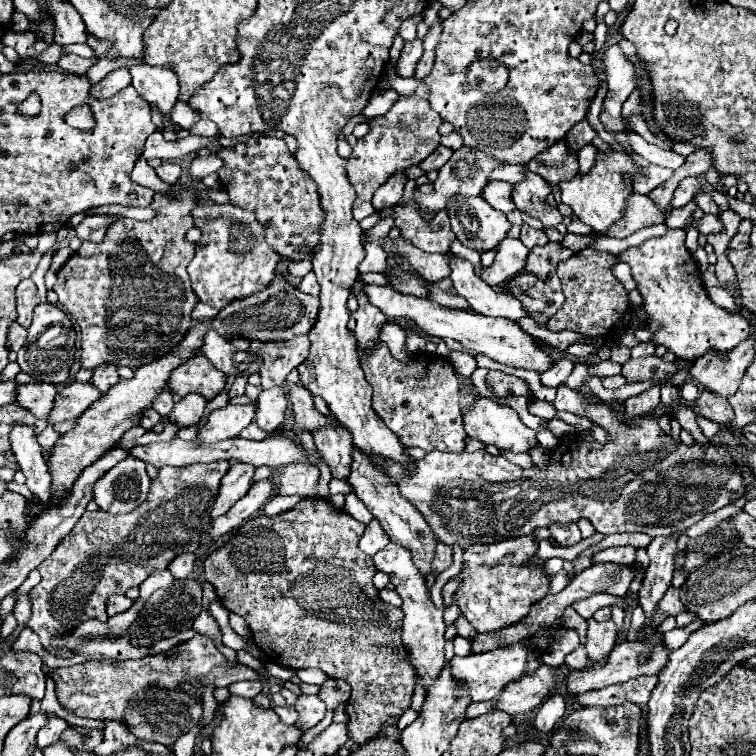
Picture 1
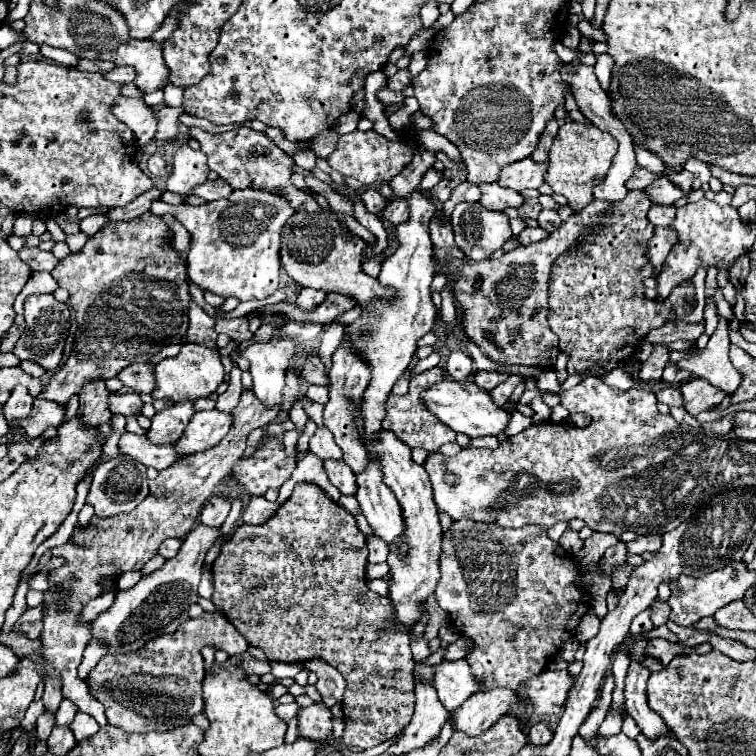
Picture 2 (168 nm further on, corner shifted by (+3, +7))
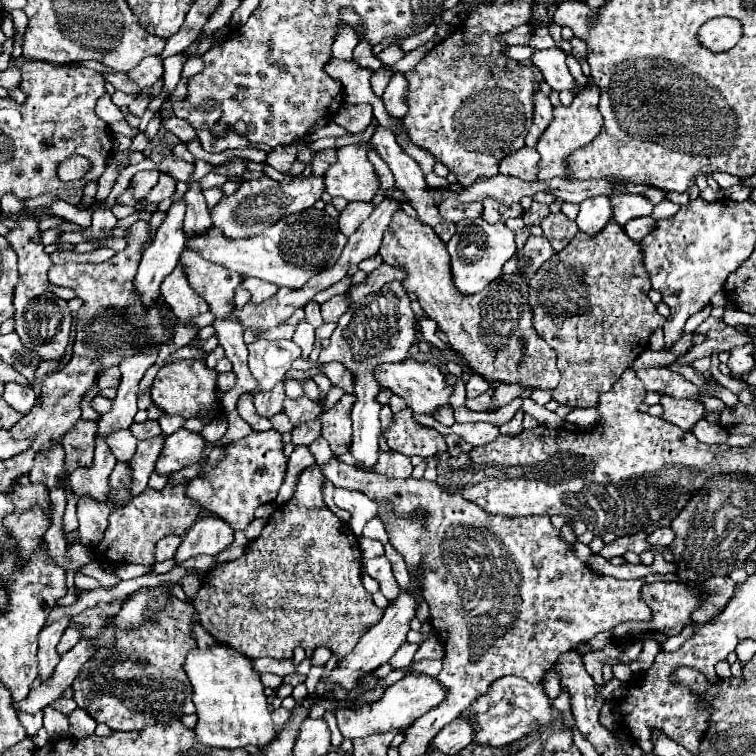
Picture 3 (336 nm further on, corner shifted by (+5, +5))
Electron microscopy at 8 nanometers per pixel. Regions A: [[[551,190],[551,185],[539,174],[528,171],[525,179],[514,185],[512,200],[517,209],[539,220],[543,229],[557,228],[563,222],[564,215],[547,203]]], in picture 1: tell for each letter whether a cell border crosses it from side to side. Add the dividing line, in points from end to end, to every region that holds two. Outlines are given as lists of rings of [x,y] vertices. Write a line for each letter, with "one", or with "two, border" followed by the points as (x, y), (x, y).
A: one

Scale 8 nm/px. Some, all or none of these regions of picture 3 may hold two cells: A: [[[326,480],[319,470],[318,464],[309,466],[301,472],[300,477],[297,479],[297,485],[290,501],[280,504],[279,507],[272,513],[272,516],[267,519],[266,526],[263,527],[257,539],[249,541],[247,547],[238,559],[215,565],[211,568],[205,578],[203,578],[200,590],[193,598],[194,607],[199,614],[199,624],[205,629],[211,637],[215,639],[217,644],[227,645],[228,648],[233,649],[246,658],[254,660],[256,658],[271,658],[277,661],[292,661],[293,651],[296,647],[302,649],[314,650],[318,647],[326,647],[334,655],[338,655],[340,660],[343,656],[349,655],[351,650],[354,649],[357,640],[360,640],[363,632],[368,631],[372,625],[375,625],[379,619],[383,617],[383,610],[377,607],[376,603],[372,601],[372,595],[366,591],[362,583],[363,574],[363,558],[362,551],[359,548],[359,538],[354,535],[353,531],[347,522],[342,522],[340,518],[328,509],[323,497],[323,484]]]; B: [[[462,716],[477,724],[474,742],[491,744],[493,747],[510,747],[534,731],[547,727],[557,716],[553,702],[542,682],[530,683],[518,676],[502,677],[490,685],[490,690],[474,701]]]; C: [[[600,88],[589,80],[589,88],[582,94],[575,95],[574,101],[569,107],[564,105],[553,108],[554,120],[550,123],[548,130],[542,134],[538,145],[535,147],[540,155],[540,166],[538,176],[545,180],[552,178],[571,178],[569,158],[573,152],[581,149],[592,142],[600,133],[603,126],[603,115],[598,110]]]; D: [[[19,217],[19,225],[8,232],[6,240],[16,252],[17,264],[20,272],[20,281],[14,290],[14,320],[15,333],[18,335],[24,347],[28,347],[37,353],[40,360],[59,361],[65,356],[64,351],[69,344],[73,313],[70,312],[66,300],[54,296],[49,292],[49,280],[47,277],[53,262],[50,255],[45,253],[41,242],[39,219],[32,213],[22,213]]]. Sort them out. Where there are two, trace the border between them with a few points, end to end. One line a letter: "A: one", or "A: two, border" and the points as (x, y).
A: one
B: one
C: one
D: one

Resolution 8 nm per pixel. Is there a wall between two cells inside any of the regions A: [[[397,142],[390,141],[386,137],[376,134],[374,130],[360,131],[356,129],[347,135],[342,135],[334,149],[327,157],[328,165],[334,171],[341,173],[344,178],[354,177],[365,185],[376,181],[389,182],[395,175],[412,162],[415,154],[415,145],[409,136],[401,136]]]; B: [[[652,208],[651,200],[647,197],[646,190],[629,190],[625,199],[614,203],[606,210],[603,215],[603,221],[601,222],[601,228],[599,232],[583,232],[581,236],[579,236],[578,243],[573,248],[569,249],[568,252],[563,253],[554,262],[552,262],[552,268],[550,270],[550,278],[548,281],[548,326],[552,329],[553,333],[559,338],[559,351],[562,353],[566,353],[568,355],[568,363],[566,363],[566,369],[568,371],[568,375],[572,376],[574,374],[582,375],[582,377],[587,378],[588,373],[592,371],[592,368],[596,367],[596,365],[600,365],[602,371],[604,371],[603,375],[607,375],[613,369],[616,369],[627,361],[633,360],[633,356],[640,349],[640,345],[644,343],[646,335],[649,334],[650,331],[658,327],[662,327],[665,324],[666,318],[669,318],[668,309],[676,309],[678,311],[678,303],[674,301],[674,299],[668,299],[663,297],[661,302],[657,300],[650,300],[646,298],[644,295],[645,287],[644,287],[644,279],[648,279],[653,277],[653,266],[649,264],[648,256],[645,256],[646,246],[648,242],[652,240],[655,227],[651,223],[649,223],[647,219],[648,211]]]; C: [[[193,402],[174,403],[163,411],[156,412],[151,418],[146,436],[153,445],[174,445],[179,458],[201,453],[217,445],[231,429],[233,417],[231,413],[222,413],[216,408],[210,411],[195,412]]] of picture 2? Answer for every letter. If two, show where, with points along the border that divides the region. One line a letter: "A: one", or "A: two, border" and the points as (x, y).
A: one
B: one
C: two, border (194, 411), (184, 428), (174, 444)

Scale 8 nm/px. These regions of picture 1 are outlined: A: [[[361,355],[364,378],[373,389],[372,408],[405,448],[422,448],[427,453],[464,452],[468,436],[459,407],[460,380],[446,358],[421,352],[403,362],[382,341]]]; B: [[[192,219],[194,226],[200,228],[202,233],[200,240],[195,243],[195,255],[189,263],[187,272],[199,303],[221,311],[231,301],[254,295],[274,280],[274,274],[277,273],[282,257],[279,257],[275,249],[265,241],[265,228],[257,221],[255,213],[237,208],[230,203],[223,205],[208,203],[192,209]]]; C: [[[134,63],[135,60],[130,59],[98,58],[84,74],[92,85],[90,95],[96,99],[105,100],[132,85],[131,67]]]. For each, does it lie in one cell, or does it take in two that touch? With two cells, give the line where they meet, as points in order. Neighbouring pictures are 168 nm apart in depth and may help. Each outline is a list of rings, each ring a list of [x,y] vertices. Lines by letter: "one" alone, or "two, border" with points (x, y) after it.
A: one
B: one
C: two, border (130, 69), (118, 67), (109, 71), (92, 85)

